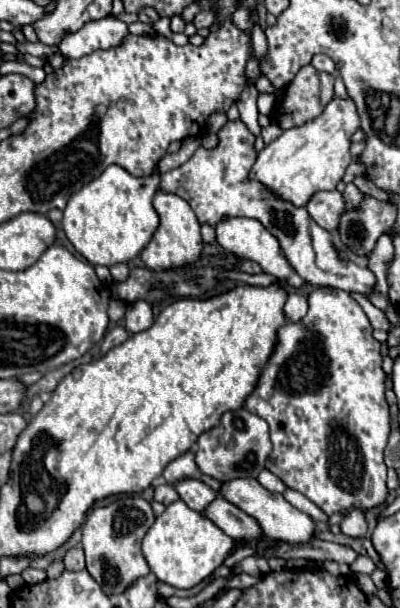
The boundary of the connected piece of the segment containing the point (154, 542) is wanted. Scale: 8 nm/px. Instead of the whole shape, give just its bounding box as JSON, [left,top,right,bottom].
[143,499,233,589]

